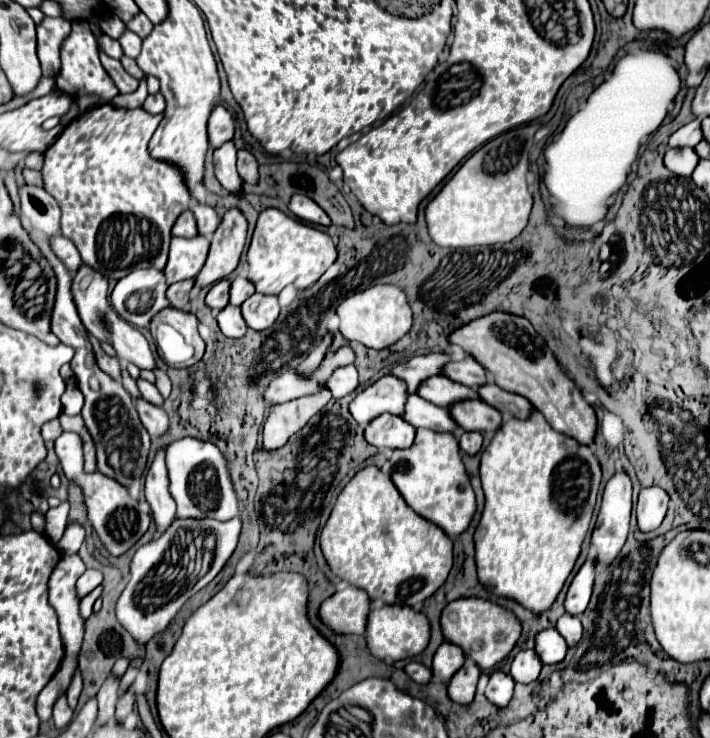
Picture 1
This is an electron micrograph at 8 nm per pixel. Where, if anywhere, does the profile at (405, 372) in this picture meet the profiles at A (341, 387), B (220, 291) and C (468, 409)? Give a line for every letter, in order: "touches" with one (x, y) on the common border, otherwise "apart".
A: apart
B: apart
C: apart

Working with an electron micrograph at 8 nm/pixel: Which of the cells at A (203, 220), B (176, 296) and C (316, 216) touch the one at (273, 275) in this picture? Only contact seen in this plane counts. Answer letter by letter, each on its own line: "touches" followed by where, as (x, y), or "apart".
A: apart
B: apart
C: touches (300, 219)

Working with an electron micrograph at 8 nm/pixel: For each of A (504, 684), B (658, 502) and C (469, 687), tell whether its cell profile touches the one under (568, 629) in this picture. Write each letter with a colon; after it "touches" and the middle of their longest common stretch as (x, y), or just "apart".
A: apart
B: apart
C: apart

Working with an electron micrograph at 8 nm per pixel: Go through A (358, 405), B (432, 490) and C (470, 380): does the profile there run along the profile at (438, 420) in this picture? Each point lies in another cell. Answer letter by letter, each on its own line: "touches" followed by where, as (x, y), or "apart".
A: touches (404, 404)
B: touches (436, 430)
C: apart

